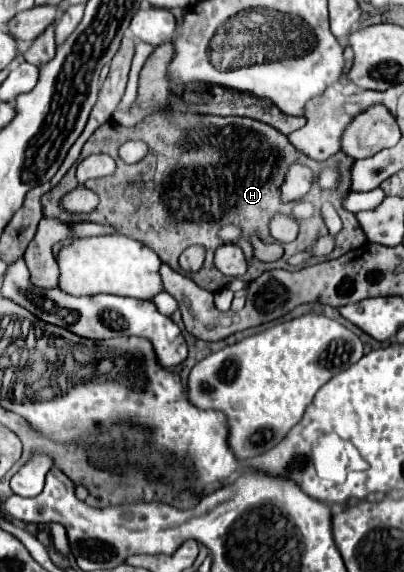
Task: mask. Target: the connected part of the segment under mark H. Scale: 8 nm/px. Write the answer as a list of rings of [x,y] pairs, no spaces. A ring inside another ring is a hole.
[[[153,113],[149,115],[143,123],[135,125],[135,127],[121,127],[113,121],[107,121],[103,123],[91,137],[89,141],[85,143],[85,149],[81,151],[81,159],[85,159],[87,155],[91,153],[107,153],[111,155],[115,161],[117,161],[117,169],[113,175],[109,177],[101,177],[101,179],[91,179],[85,183],[87,189],[95,191],[99,195],[99,205],[95,207],[95,211],[91,213],[69,213],[67,209],[61,207],[61,199],[67,195],[67,191],[73,191],[79,183],[75,179],[75,167],[73,165],[67,175],[59,181],[57,187],[53,187],[49,193],[43,195],[41,203],[43,203],[43,213],[45,215],[51,215],[51,217],[57,217],[57,219],[67,219],[67,221],[93,221],[93,223],[109,223],[109,225],[115,225],[117,229],[121,229],[123,235],[129,235],[141,243],[145,243],[147,247],[151,247],[159,259],[167,265],[171,265],[175,271],[179,273],[185,273],[181,267],[179,267],[179,255],[189,247],[189,245],[203,245],[207,249],[207,257],[205,257],[205,265],[201,267],[201,271],[197,273],[185,273],[189,279],[193,279],[199,287],[215,293],[215,291],[221,291],[223,287],[227,287],[227,283],[231,281],[231,277],[223,275],[215,265],[213,265],[213,251],[225,243],[221,237],[219,237],[219,231],[225,227],[225,225],[237,225],[241,229],[241,237],[237,239],[237,243],[243,247],[243,253],[247,257],[247,263],[249,263],[249,269],[243,277],[245,283],[257,279],[265,269],[271,269],[269,263],[263,263],[259,259],[255,259],[253,255],[253,247],[251,243],[247,241],[247,237],[257,231],[261,235],[261,241],[263,243],[275,243],[275,239],[271,237],[269,233],[269,221],[273,219],[275,213],[291,213],[291,203],[281,203],[281,185],[285,181],[285,175],[287,175],[287,169],[289,169],[289,157],[295,157],[295,163],[303,163],[307,165],[313,173],[319,173],[327,163],[339,163],[341,167],[341,173],[343,173],[343,183],[339,189],[333,189],[333,191],[323,191],[319,189],[319,185],[313,181],[313,187],[311,191],[303,197],[305,201],[311,201],[315,207],[317,207],[317,213],[311,221],[307,223],[301,223],[301,231],[299,231],[299,237],[289,243],[289,245],[283,245],[285,249],[285,255],[279,259],[279,261],[273,261],[273,269],[291,269],[287,265],[287,257],[295,255],[295,253],[301,253],[301,251],[307,251],[311,247],[313,241],[317,241],[319,237],[323,237],[327,231],[323,219],[321,219],[321,205],[325,201],[333,203],[335,211],[339,213],[341,221],[343,221],[343,237],[345,239],[357,239],[359,243],[355,245],[363,245],[367,239],[363,235],[363,229],[355,217],[355,213],[347,211],[343,207],[343,199],[349,195],[351,191],[351,177],[347,175],[347,169],[351,169],[351,165],[355,163],[355,159],[351,159],[349,155],[343,155],[343,151],[335,153],[333,157],[329,157],[327,161],[323,163],[317,163],[313,159],[307,159],[307,155],[303,155],[301,151],[297,151],[291,141],[275,131],[275,127],[267,125],[267,123],[261,123],[261,121],[255,121],[255,119],[247,119],[247,117],[213,117],[213,115],[183,115],[183,113]],[[131,139],[139,139],[139,141],[145,141],[147,147],[149,147],[149,153],[145,155],[145,159],[141,159],[139,163],[135,165],[127,165],[121,161],[117,149],[125,143],[125,141],[131,141]]]

